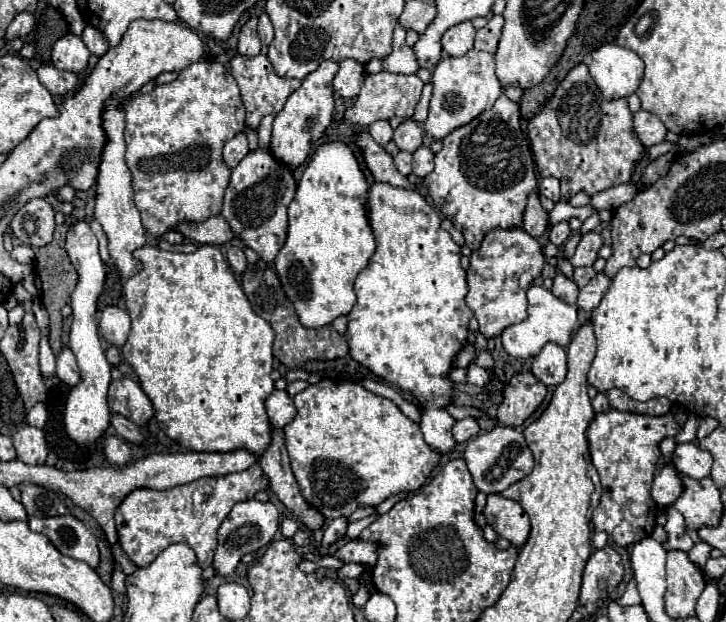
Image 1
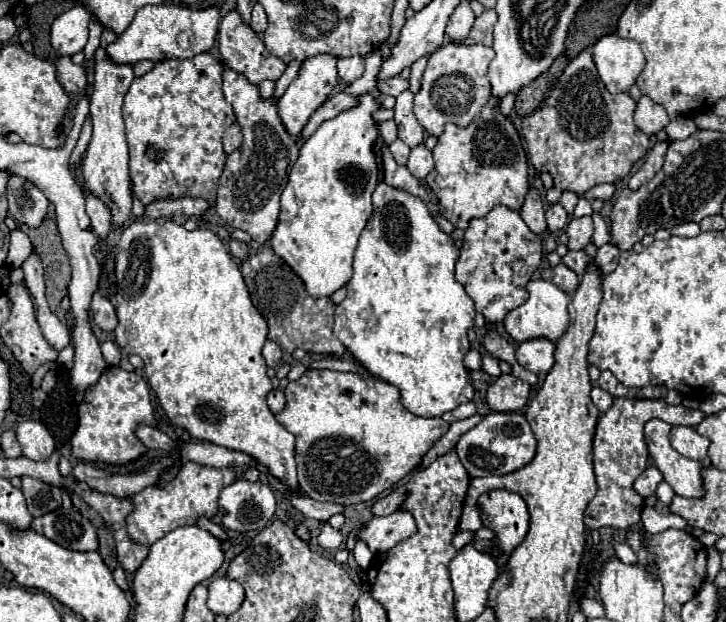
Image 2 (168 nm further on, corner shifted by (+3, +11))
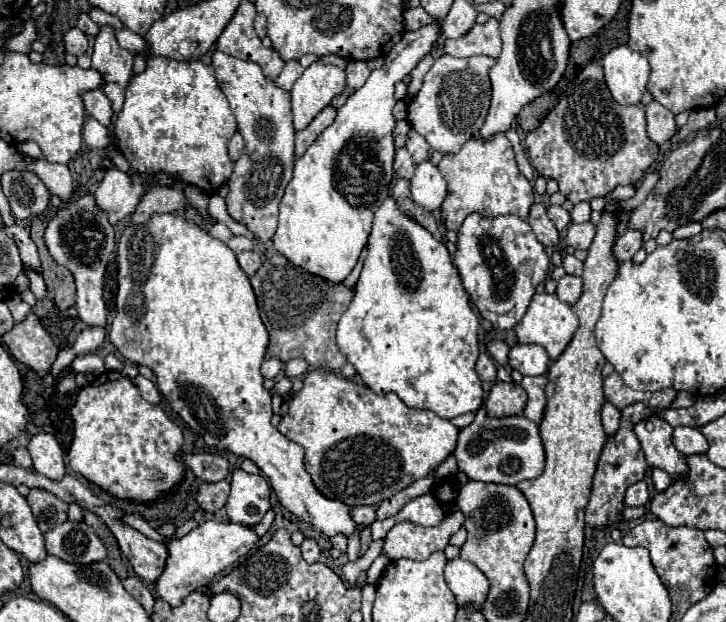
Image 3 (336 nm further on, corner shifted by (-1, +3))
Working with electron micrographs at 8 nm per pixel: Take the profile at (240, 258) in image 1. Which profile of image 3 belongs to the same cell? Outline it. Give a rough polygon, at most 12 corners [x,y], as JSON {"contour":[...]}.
{"contour":[[240,252],[240,268],[248,276],[260,268],[262,260],[256,252]]}

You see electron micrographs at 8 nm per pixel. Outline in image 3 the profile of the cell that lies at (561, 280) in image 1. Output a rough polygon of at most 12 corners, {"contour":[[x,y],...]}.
{"contour":[[566,274],[556,296],[574,306],[582,294],[582,278]]}

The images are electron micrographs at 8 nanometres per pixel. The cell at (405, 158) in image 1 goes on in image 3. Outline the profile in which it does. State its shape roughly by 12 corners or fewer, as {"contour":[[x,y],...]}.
{"contour":[[398,148],[394,170],[400,178],[410,180],[414,164],[406,148]]}

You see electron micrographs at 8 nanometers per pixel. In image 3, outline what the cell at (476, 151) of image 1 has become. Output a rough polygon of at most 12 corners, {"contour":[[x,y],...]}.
{"contour":[[500,132],[438,164],[446,230],[472,212],[526,218],[532,184]]}

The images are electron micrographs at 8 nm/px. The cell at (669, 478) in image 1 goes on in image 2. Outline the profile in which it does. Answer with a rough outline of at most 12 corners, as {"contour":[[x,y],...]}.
{"contour":[[646,468],[634,482],[634,490],[648,498],[656,492],[662,474]]}

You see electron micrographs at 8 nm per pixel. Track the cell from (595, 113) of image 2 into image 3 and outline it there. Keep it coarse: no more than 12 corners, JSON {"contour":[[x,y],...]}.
{"contour":[[590,62],[530,164],[572,202],[636,184],[658,158],[640,106]]}

